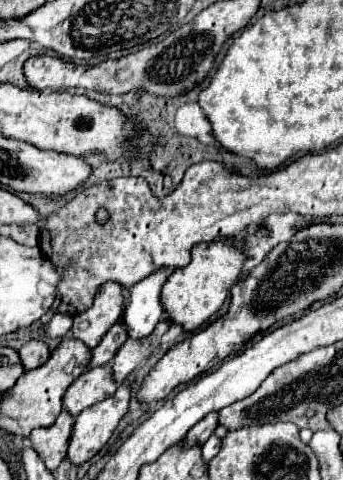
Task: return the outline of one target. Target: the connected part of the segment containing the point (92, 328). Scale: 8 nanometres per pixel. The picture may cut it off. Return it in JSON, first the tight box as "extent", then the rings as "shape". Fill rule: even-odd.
{"extent":[71,282,123,350],"shape":[[[107,282],[99,288],[93,306],[83,312],[77,314],[73,318],[73,328],[71,328],[71,336],[75,340],[85,342],[91,350],[99,344],[99,340],[105,336],[105,332],[119,320],[121,312],[123,312],[123,288],[115,282]]]}

